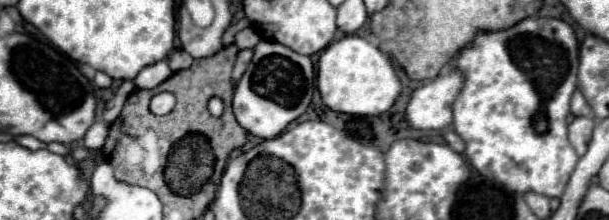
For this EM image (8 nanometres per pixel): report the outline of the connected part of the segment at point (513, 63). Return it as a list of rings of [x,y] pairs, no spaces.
[[[526,18],[508,30],[478,32],[472,46],[464,48],[452,64],[466,74],[454,110],[454,130],[466,142],[468,162],[488,180],[500,182],[512,192],[536,192],[548,198],[562,196],[578,162],[576,150],[566,136],[570,98],[576,90],[578,42],[572,26],[556,18]]]

